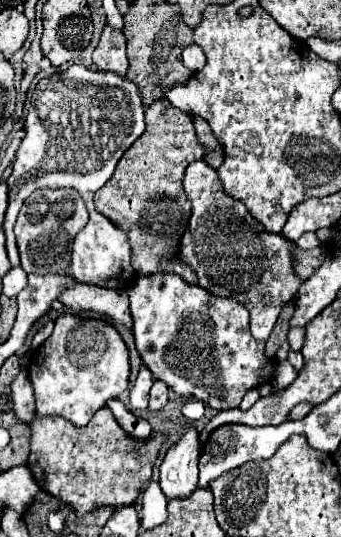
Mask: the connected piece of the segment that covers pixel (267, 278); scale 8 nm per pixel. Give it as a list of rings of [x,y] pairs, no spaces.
[[[195,160],[187,166],[185,178],[183,178],[183,188],[191,202],[193,212],[191,212],[187,230],[179,242],[177,262],[191,266],[193,272],[197,274],[199,286],[203,290],[207,290],[209,294],[219,296],[219,298],[233,298],[233,300],[241,302],[251,316],[251,334],[255,336],[255,340],[267,342],[267,338],[273,330],[273,324],[277,322],[283,306],[297,294],[297,290],[303,282],[293,272],[287,240],[281,234],[265,232],[261,228],[261,224],[247,212],[247,208],[239,200],[227,196],[223,192],[223,188],[219,186],[219,178],[217,178],[215,170],[211,166],[207,166],[205,162]]]

